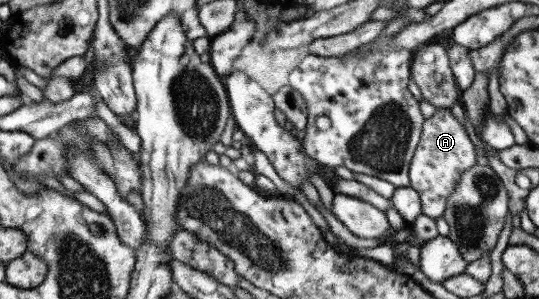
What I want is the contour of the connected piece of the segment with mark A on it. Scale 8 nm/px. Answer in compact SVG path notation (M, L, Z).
M437 108L436 112L422 123L422 130L412 158L408 164L408 186L417 192L421 213L429 218L441 217L447 196L456 187L461 173L475 164L477 155L471 133L457 123L449 108Z

